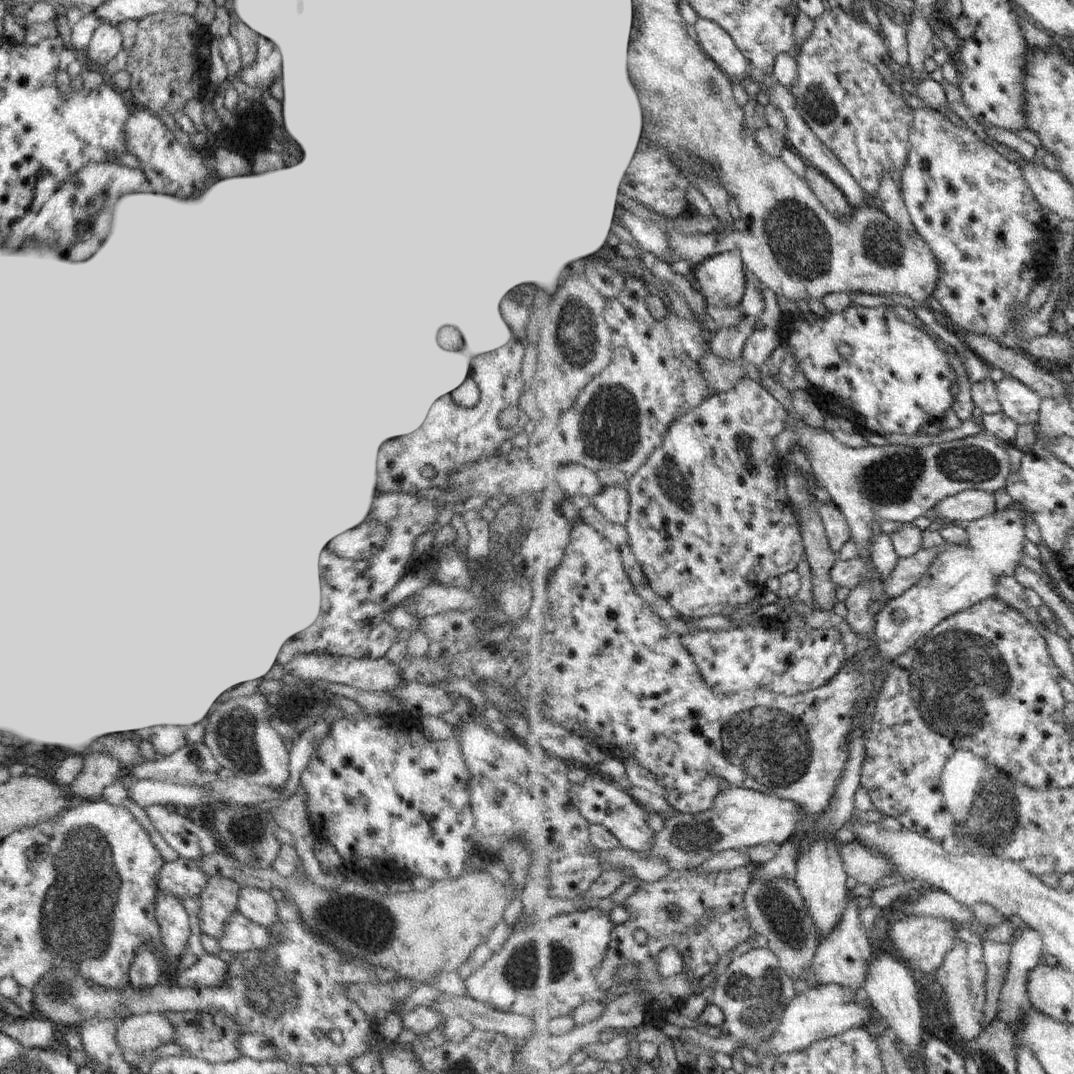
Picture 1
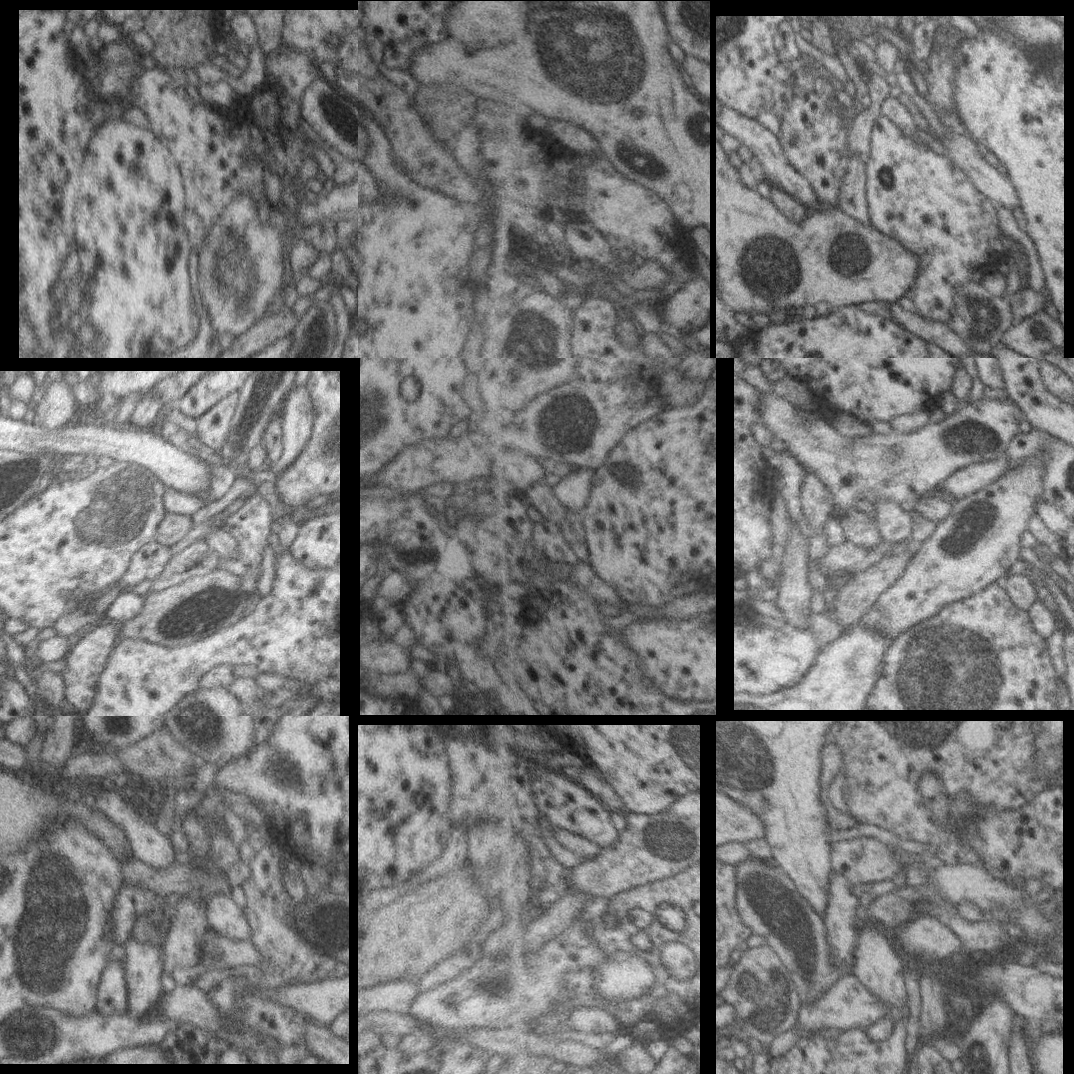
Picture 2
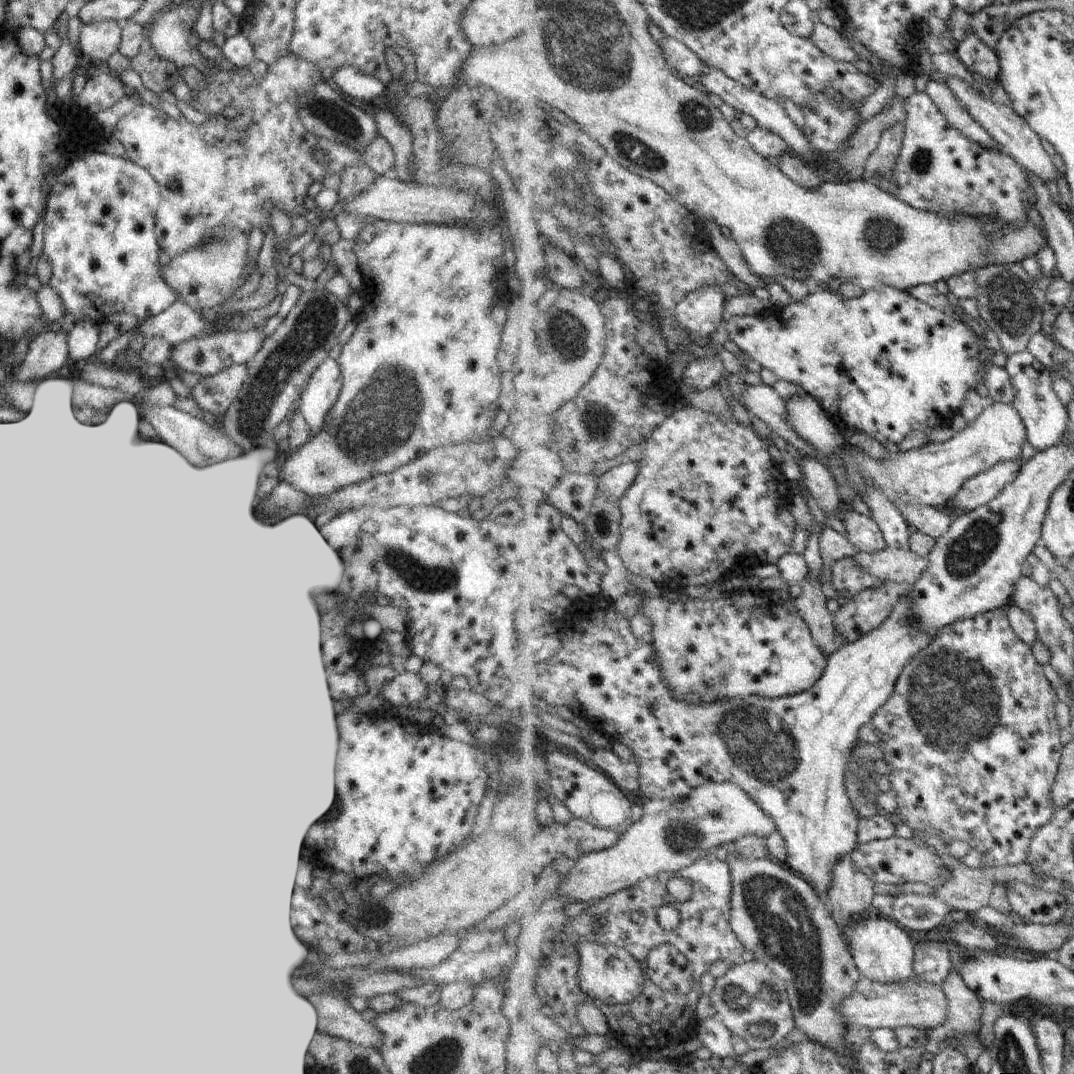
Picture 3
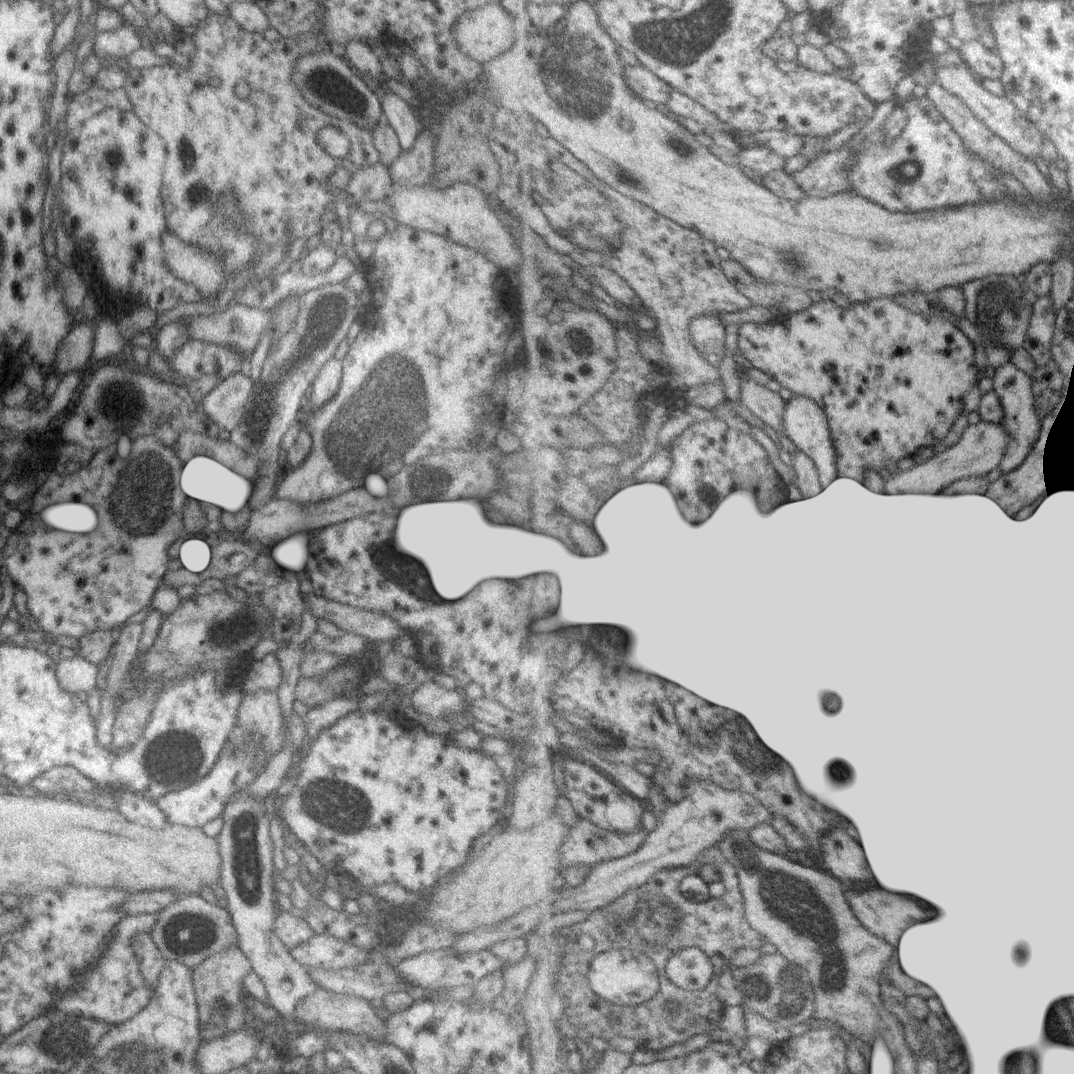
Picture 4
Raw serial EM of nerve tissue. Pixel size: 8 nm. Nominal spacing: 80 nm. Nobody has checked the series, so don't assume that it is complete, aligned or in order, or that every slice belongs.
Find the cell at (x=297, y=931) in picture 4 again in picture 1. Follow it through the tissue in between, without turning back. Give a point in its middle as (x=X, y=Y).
(x=260, y=907)

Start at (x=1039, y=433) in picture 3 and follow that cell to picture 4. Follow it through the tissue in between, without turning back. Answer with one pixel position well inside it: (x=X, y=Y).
(x=1021, y=419)

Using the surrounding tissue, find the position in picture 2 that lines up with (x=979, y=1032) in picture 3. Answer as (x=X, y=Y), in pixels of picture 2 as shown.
(x=952, y=1033)

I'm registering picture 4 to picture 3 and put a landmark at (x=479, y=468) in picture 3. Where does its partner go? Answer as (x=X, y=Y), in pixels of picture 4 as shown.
(x=483, y=473)

